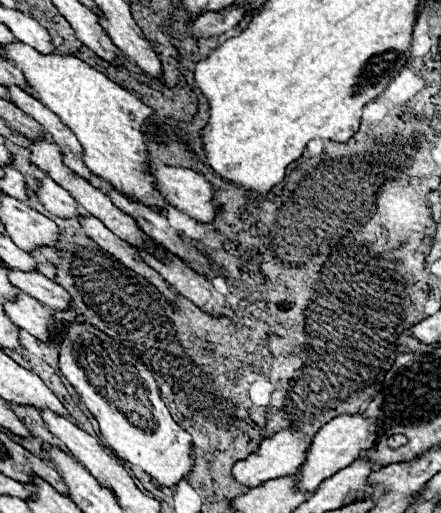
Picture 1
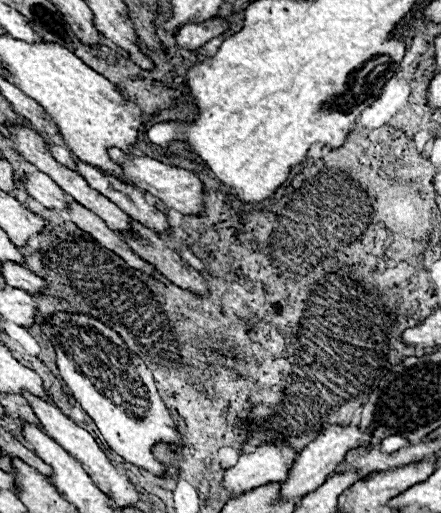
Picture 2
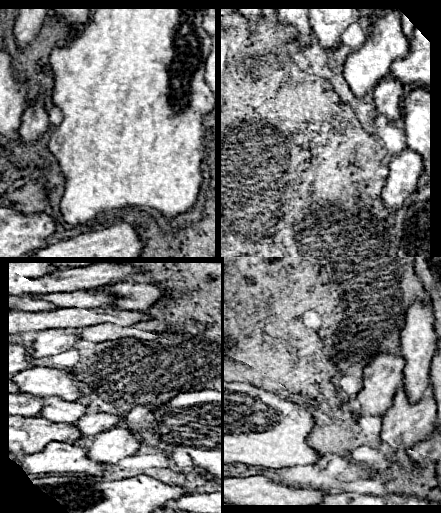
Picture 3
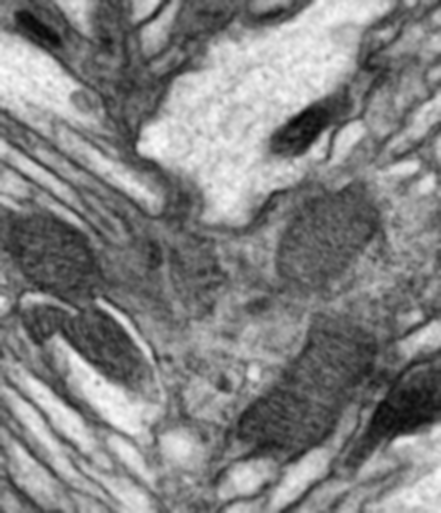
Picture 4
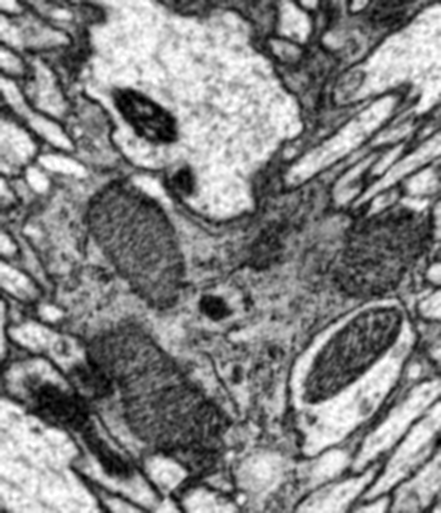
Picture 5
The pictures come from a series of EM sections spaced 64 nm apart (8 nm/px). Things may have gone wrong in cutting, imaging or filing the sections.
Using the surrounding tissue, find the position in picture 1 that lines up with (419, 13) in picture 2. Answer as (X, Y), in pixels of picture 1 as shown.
(419, 13)

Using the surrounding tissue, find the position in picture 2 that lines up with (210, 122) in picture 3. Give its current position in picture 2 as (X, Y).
(319, 162)

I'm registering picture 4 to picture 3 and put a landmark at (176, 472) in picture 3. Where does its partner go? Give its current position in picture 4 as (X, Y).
(46, 355)

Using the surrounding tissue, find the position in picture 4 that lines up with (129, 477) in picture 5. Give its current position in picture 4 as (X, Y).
(330, 484)

